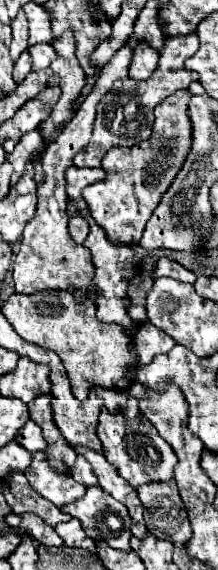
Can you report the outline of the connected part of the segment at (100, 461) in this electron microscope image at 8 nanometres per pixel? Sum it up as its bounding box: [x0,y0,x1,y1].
[75,447,147,537]

